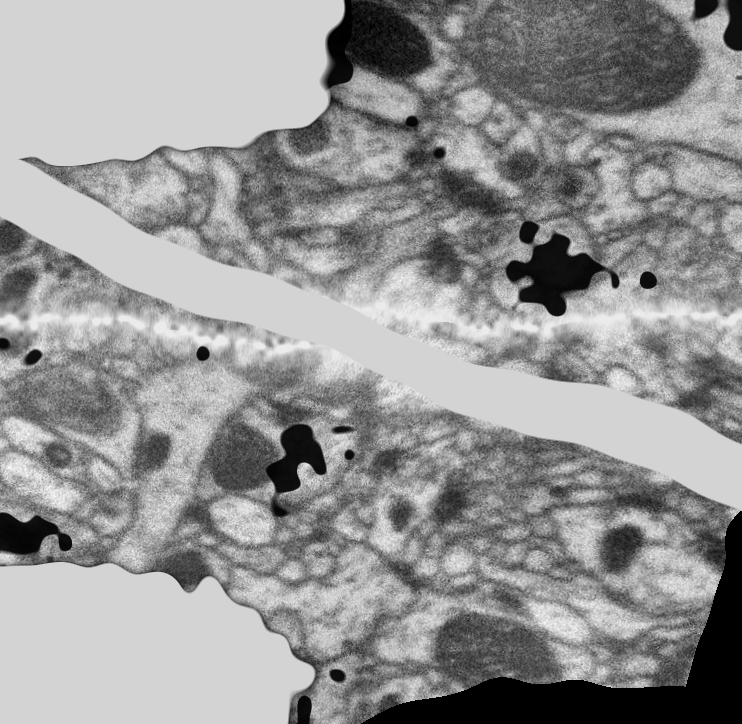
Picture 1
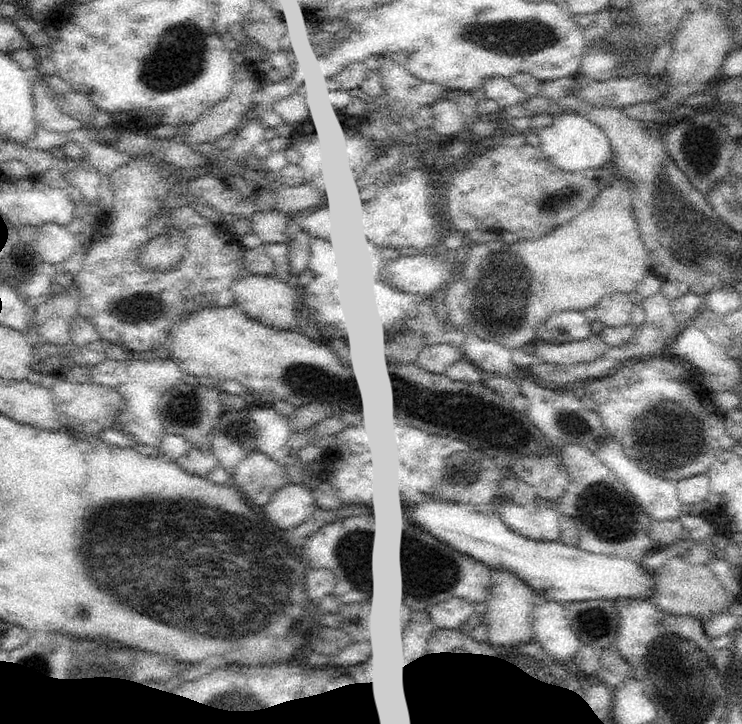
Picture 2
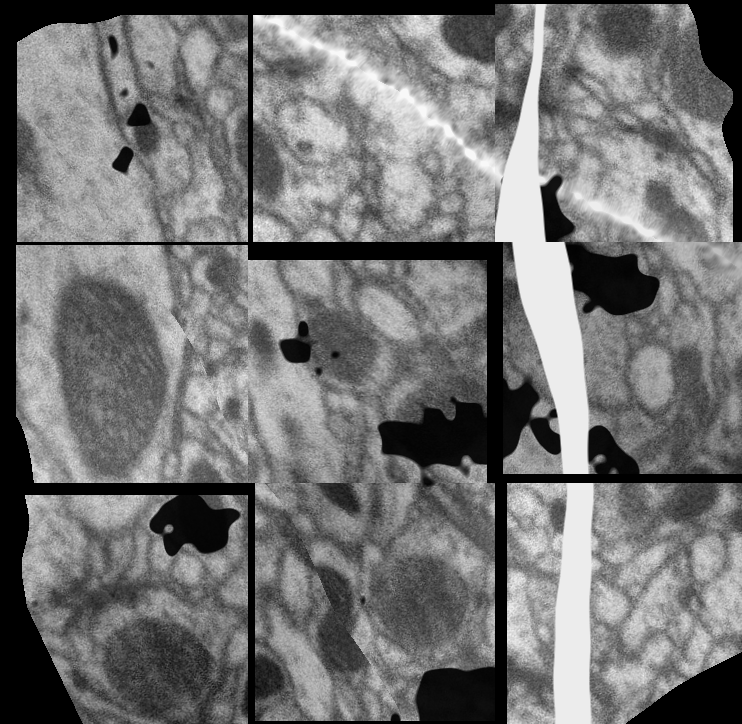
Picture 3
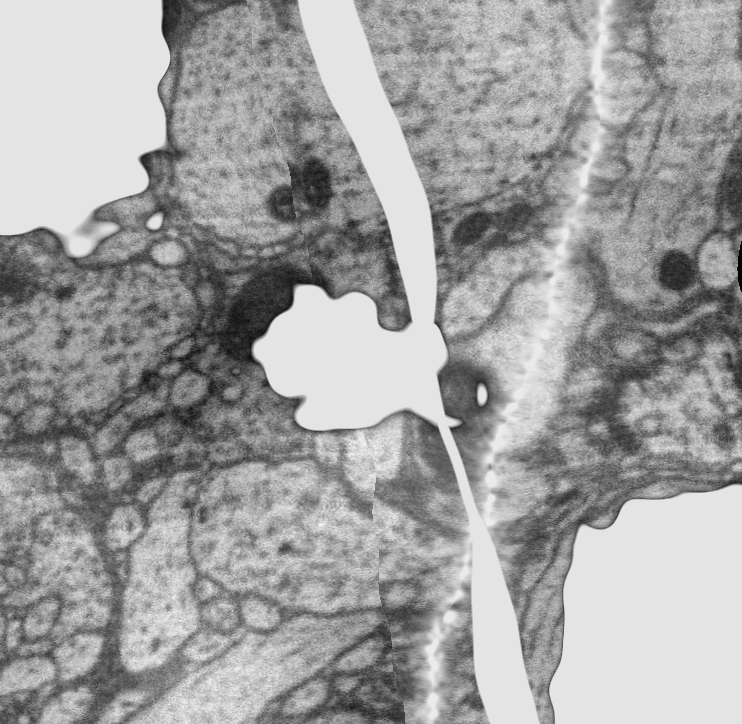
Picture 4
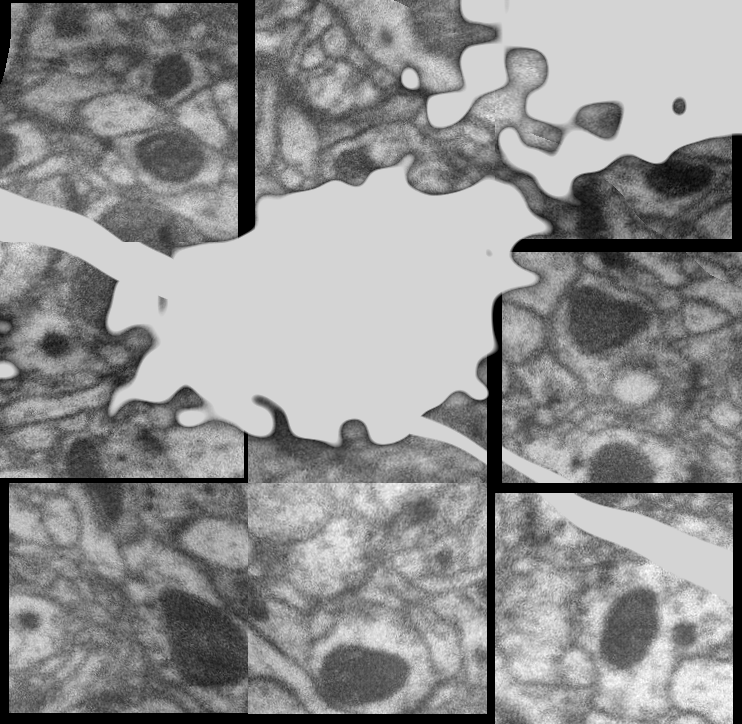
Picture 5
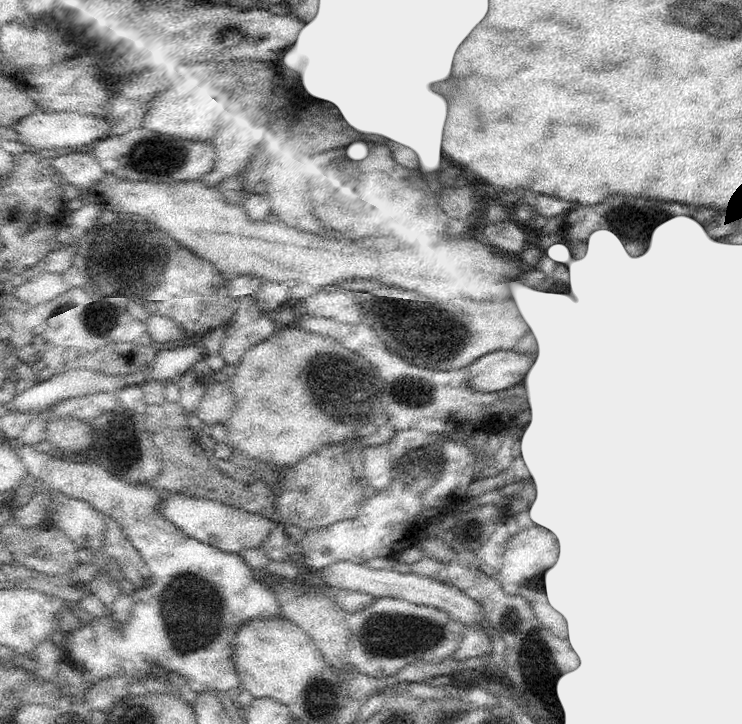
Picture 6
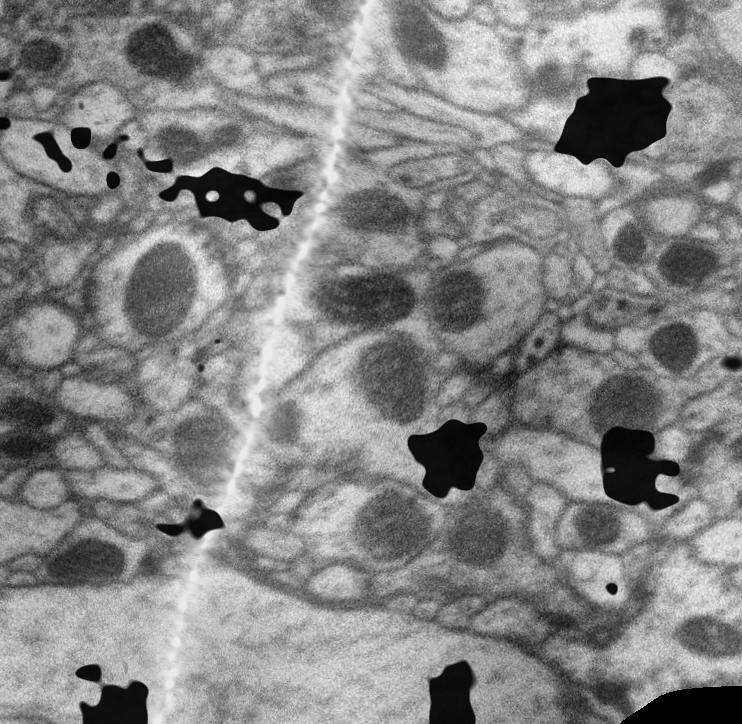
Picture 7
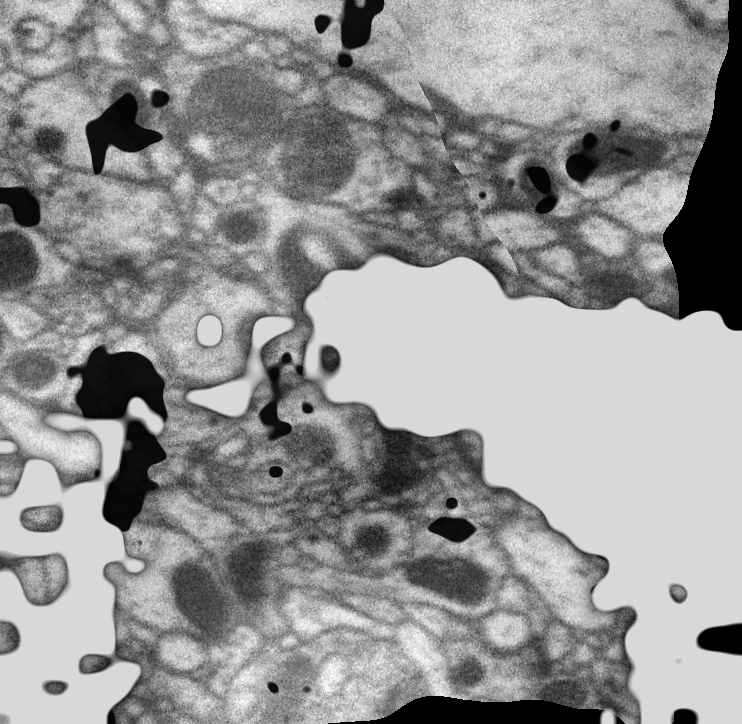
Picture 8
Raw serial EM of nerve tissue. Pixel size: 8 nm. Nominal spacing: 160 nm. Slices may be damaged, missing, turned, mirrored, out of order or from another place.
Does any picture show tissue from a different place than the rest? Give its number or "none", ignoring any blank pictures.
4

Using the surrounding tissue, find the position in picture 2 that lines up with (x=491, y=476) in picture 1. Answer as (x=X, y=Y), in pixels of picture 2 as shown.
(x=270, y=136)

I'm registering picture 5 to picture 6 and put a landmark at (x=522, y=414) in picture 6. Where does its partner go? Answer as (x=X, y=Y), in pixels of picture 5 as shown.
(x=522, y=434)

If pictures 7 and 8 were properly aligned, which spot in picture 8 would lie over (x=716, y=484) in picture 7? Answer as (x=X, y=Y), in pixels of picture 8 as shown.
(x=2, y=115)

